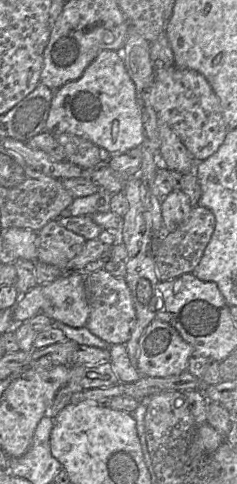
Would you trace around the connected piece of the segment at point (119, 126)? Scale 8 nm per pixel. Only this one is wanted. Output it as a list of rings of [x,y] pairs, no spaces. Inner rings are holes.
[[[101,51],[80,78],[55,91],[45,131],[86,138],[113,155],[127,152],[144,143],[146,135],[136,86],[117,51]]]

